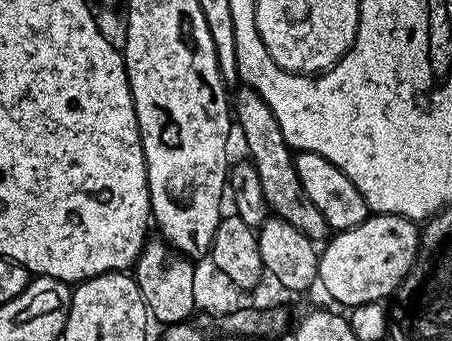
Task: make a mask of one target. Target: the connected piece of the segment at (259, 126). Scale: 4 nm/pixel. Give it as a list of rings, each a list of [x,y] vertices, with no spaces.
[[[240,87],[236,91],[237,93],[234,93],[234,121],[238,126],[238,133],[244,136],[244,145],[249,153],[247,156],[255,165],[258,177],[261,179],[262,194],[265,196],[269,210],[286,223],[290,223],[290,227],[298,227],[298,231],[302,231],[302,235],[306,235],[312,241],[327,242],[330,230],[326,219],[322,211],[314,207],[314,202],[311,201],[310,195],[306,195],[298,179],[293,150],[282,135],[282,127],[278,127],[278,119],[274,119],[274,111],[266,107],[266,99],[262,99],[262,95],[258,95],[254,90]]]

